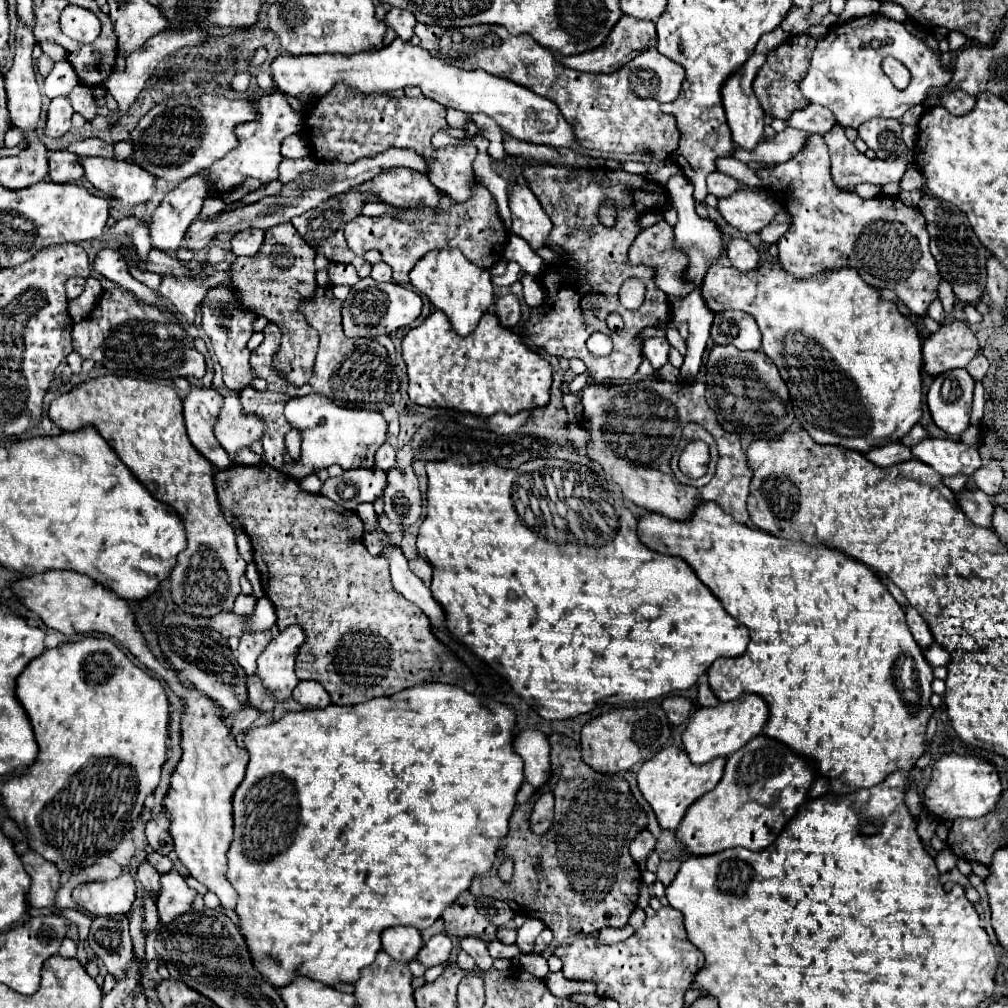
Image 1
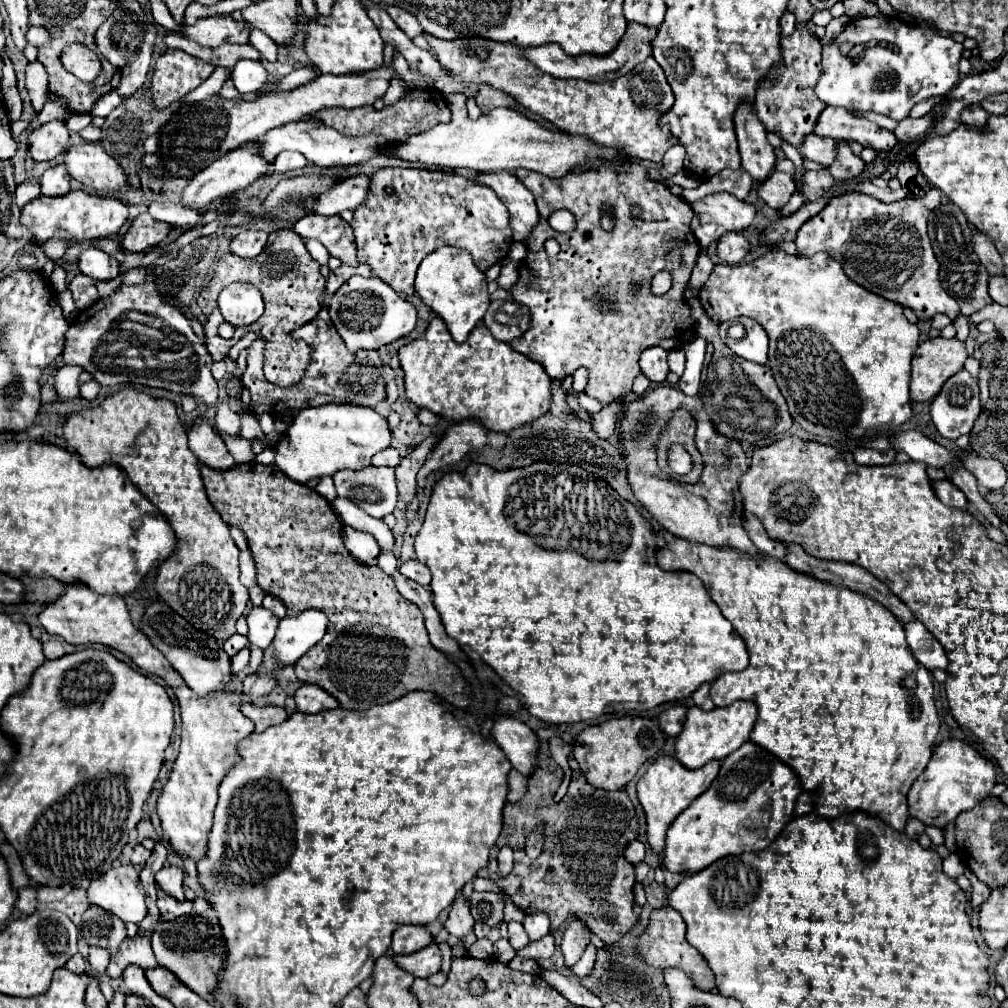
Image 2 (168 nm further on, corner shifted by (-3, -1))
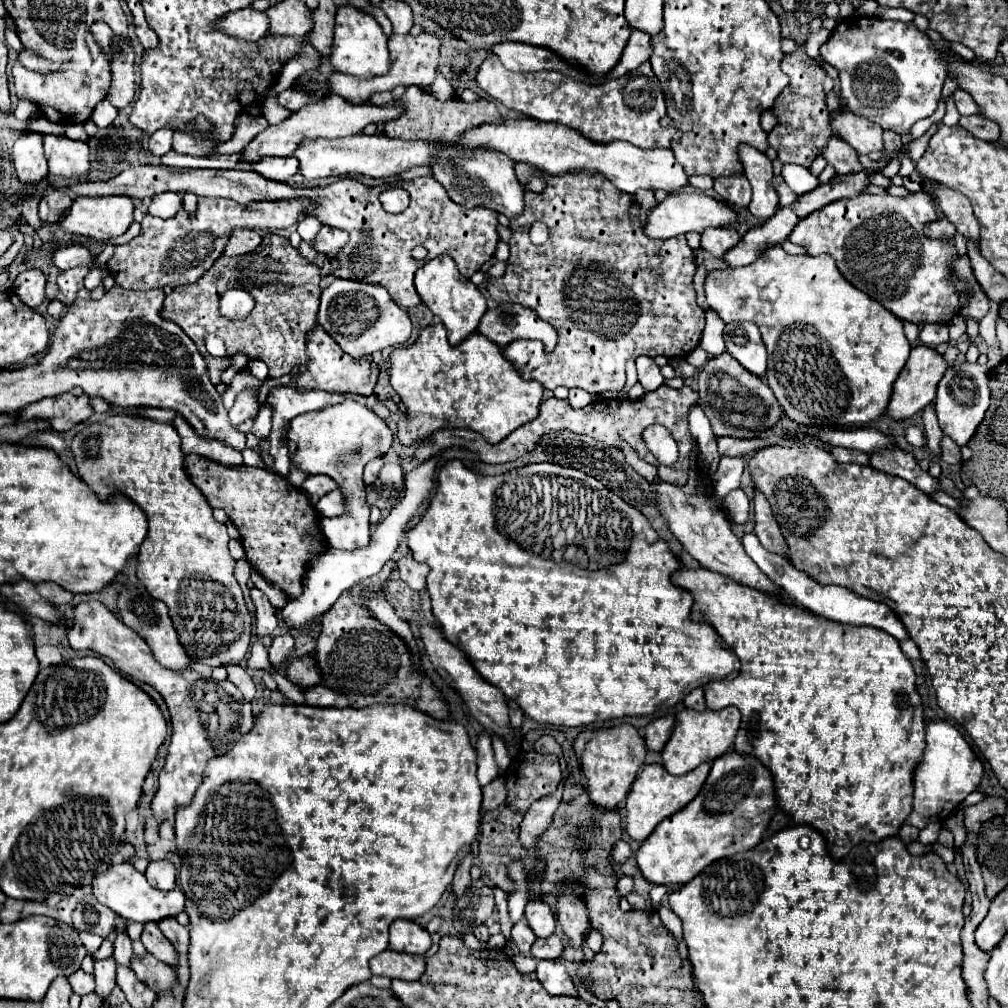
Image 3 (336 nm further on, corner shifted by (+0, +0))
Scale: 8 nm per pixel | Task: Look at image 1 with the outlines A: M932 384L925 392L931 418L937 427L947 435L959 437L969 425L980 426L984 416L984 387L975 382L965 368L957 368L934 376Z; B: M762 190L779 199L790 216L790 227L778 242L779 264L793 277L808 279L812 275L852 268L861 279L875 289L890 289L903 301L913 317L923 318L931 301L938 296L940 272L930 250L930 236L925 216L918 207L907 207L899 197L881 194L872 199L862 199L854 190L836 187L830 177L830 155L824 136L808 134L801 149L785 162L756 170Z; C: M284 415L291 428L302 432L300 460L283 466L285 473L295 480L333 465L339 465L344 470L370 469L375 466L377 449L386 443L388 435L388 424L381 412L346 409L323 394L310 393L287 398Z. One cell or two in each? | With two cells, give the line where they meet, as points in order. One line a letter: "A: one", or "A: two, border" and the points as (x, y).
A: two, border (975, 382), (969, 417), (970, 424)
B: one
C: one

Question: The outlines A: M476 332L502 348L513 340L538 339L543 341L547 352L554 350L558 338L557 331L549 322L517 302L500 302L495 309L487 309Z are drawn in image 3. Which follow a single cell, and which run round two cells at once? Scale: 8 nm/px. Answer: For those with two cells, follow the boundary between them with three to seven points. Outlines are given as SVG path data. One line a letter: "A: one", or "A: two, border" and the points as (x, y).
A: one

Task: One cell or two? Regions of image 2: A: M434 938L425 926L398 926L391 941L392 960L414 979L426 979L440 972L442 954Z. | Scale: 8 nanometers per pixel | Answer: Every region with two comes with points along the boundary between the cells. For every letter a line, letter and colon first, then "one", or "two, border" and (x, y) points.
A: two, border (434, 942), (411, 953), (391, 954)

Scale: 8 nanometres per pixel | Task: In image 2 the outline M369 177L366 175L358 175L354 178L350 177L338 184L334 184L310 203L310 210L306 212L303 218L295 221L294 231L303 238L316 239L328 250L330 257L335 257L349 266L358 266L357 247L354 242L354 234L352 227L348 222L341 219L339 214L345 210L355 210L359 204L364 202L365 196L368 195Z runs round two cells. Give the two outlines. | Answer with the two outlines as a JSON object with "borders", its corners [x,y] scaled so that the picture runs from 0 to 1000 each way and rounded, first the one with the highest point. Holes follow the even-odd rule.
{"borders":[[[[355,174],[347,176],[335,183],[331,183],[308,201],[307,210],[311,213],[331,214],[342,208],[352,208],[356,202],[361,200],[365,193],[366,176]]],[[[304,210],[301,216],[293,219],[292,229],[301,236],[313,237],[325,248],[327,255],[332,255],[338,258],[341,262],[346,264],[355,264],[354,245],[351,240],[351,232],[349,225],[345,220],[342,220],[336,213],[331,214],[317,214],[311,213],[309,210]]]]}

